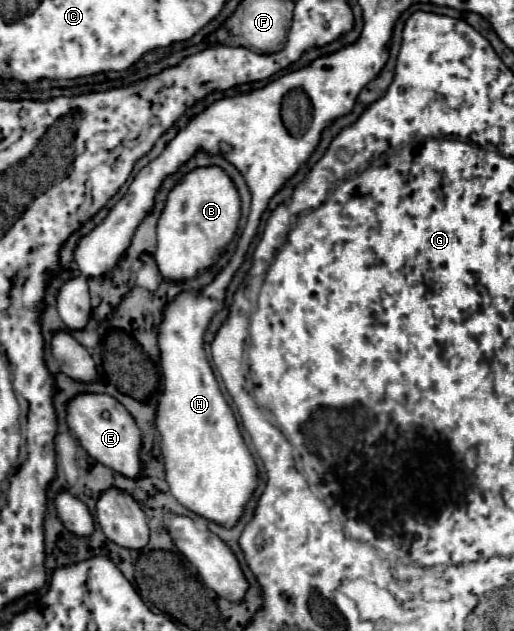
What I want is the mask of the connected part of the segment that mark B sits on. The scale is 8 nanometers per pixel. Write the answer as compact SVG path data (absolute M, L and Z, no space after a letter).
M204 166L204 168L194 168L184 174L184 178L168 192L164 210L158 218L156 226L156 264L166 280L180 282L186 278L196 276L198 272L206 270L212 264L214 254L222 248L228 246L228 242L234 238L236 228L240 220L240 196L238 190L232 182L232 178L220 168L220 166Z

